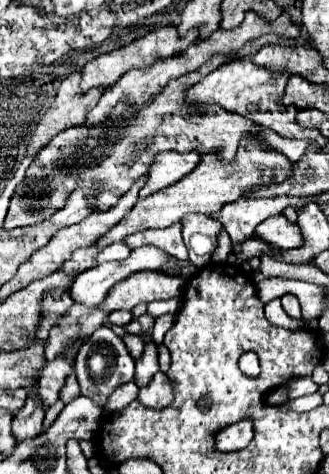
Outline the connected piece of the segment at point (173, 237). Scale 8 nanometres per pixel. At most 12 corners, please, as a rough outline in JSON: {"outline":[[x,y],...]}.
{"outline":[[179,222],[167,228],[135,232],[125,242],[163,248],[177,260],[187,260]]}

